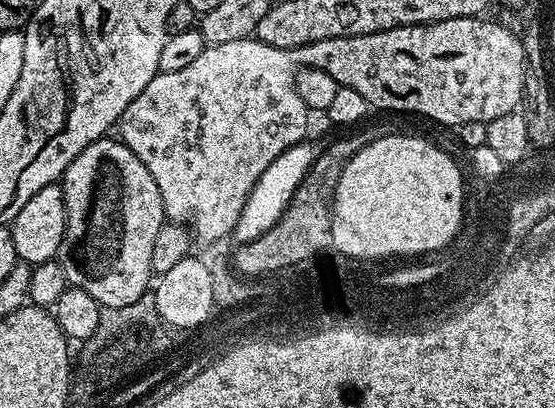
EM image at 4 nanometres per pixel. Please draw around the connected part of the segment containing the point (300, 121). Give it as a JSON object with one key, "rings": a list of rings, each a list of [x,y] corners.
{"rings":[[[484,16],[443,19],[439,23],[395,27],[391,31],[379,31],[371,35],[319,39],[315,43],[304,45],[298,49],[271,47],[253,37],[235,39],[235,43],[206,45],[201,54],[189,66],[182,67],[180,71],[167,71],[166,73],[159,71],[151,79],[151,83],[147,83],[147,87],[143,87],[143,91],[139,91],[139,95],[135,95],[135,99],[129,104],[127,111],[123,111],[121,116],[119,137],[128,149],[135,151],[135,155],[139,155],[143,167],[147,167],[147,171],[151,171],[151,179],[155,179],[155,184],[159,186],[159,195],[163,195],[165,216],[170,222],[180,223],[188,227],[196,236],[198,233],[205,241],[217,241],[220,237],[228,238],[232,234],[236,220],[239,219],[240,212],[243,211],[244,204],[247,203],[256,181],[263,175],[263,171],[270,167],[271,163],[274,163],[275,159],[279,158],[279,155],[282,155],[283,152],[306,140],[307,134],[305,132],[309,129],[311,110],[305,106],[297,90],[297,73],[301,69],[327,71],[327,75],[331,75],[331,79],[335,79],[338,86],[346,85],[355,91],[359,91],[359,95],[363,95],[363,99],[367,99],[370,106],[377,108],[378,105],[381,109],[394,109],[397,113],[418,113],[421,117],[430,117],[431,120],[438,121],[441,125],[450,125],[450,127],[456,127],[463,123],[475,123],[476,121],[487,123],[491,119],[499,119],[499,115],[514,112],[526,96],[527,62],[525,46],[522,38],[518,34],[516,37],[507,26],[500,25],[497,21],[485,20]]]}

